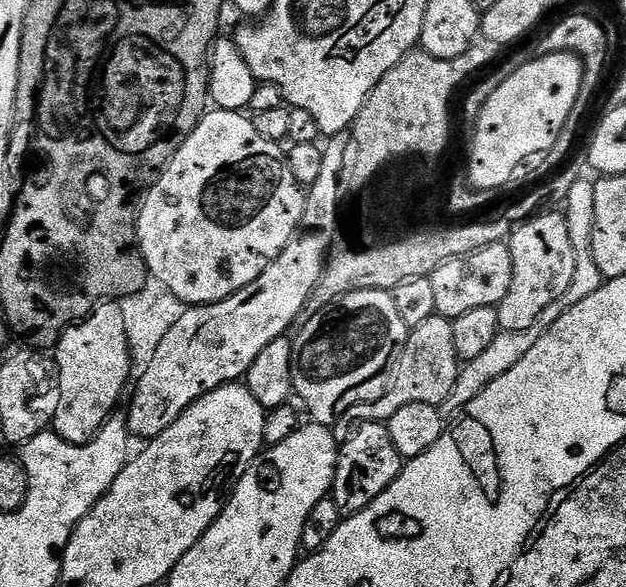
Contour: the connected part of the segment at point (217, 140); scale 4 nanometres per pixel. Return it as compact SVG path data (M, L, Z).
M214 107L200 119L200 123L188 136L182 138L170 164L158 174L154 184L145 190L144 196L141 198L142 205L140 201L140 208L136 213L138 219L136 244L142 251L142 258L146 261L149 276L155 281L164 283L164 287L168 287L168 291L172 291L172 295L176 295L176 299L180 299L183 305L187 307L214 305L217 301L228 299L236 291L248 287L248 283L257 279L282 254L283 247L298 232L298 224L302 222L306 206L306 193L303 186L299 185L292 175L287 154L282 148L283 146L279 142L269 141L264 139L264 135L259 135L253 120L245 112Z

